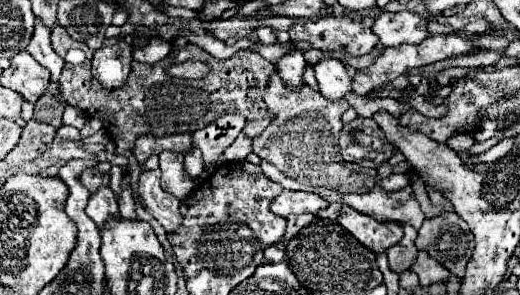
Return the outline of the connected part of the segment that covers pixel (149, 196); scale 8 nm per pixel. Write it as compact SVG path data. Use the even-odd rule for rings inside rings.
M145 171L139 177L139 197L143 207L165 227L167 233L175 231L181 225L179 199L169 195L159 185L159 171Z

